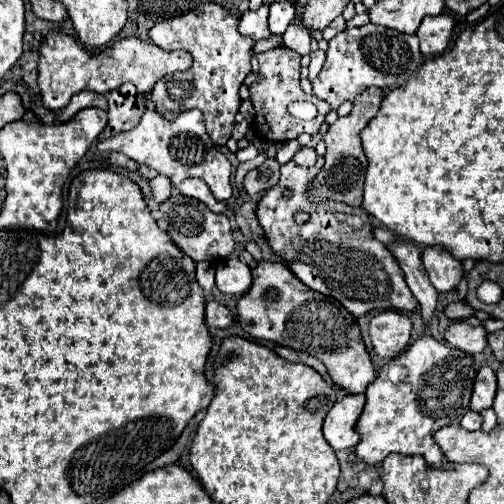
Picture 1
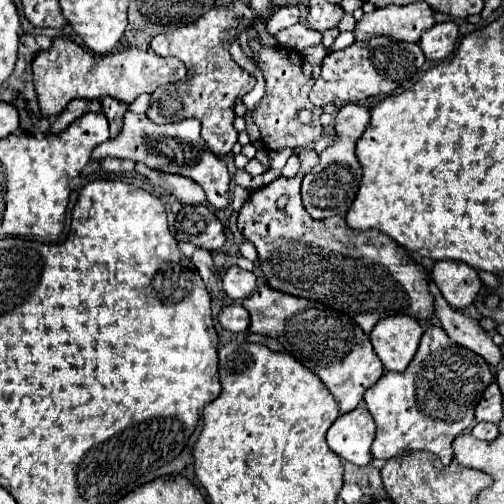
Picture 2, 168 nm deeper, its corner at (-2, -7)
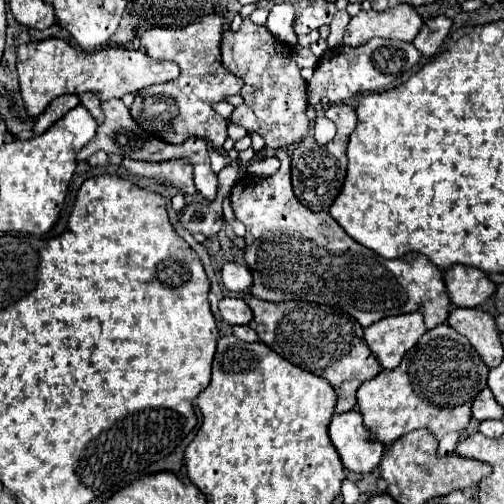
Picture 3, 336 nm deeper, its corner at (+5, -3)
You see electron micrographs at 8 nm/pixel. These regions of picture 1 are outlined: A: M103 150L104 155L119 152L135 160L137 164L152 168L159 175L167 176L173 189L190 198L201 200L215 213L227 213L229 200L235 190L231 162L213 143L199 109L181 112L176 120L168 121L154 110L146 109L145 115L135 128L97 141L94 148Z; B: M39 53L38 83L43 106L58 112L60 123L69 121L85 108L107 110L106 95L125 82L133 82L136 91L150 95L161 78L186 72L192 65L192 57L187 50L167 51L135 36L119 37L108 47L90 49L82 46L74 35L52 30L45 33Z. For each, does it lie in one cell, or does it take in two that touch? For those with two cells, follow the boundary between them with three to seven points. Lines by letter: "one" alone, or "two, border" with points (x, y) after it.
A: two, border (177, 189), (185, 179), (197, 177), (218, 199), (225, 201)
B: two, border (105, 95), (92, 90), (77, 92), (59, 112)

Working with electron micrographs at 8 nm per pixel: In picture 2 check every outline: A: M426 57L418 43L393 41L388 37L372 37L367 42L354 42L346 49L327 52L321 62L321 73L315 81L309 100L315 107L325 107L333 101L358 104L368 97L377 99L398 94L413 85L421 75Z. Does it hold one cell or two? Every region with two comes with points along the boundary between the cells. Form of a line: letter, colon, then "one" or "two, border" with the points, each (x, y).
A: one

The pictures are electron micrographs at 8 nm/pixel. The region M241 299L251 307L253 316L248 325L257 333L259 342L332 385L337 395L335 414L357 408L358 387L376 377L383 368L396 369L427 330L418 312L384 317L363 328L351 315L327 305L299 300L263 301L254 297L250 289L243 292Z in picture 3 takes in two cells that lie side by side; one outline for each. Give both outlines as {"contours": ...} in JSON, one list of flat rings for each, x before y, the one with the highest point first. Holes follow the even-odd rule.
{"contours":[[[250,289,243,292,241,299,244,299,248,307,251,307,253,316,248,325,257,333,259,342,268,345,270,349,276,351,284,360,304,369,304,371,319,375,319,377,326,379,332,385,337,395,335,414,346,413,357,408,358,387,364,381,376,377,376,374,382,371,383,367,380,366,380,362,370,352,368,345,366,345,363,327,360,326,356,319,330,306,309,301,263,301,263,299,254,297]],[[405,313,384,317,376,323,363,328,364,340,370,352,378,359,384,369,396,369,427,327,422,314]]]}

